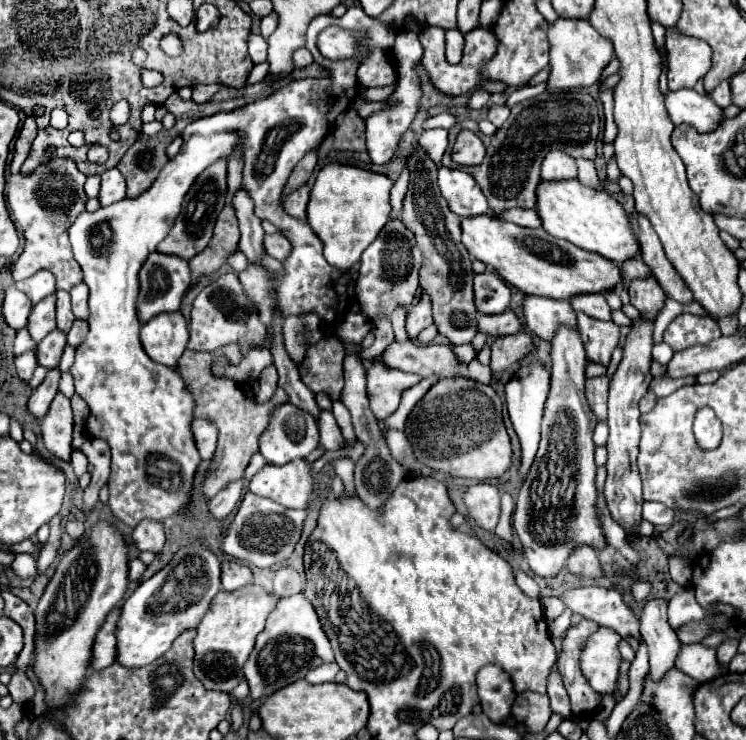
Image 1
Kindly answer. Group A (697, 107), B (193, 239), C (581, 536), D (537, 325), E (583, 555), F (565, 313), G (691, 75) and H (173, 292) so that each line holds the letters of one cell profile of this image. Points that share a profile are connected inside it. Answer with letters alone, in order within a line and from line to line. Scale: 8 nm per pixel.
A
B
C
D F
E
G
H

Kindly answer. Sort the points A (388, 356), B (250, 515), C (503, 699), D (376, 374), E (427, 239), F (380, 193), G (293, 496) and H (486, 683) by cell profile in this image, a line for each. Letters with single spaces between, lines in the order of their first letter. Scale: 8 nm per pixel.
A
B
C H
D
E
F
G

